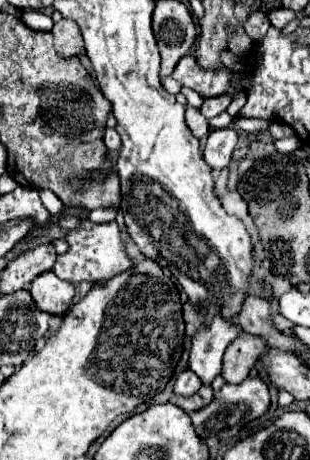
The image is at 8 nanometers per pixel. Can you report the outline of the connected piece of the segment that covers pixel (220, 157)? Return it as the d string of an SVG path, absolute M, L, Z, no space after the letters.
M233 128L213 130L205 144L205 162L211 168L225 168L231 162L231 154L237 144L237 132Z

